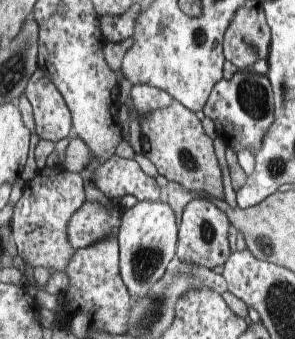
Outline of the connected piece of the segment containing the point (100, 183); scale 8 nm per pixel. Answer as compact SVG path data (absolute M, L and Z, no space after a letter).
M116 154L94 171L94 185L108 199L134 195L138 202L160 202L160 180L145 174L136 160L125 159Z

